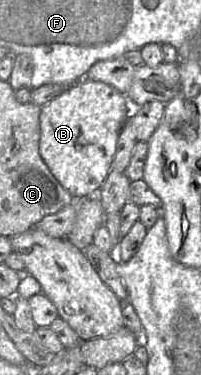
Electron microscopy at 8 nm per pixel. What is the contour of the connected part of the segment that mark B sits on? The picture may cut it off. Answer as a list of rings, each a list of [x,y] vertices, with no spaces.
[[[83,78],[48,104],[40,113],[40,155],[57,181],[74,197],[96,196],[112,168],[113,157],[120,131],[129,118],[133,107],[126,95],[114,87]]]

